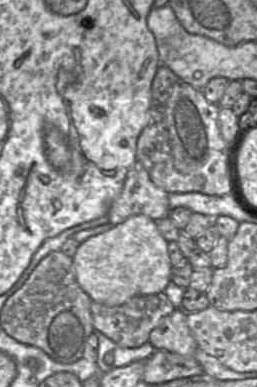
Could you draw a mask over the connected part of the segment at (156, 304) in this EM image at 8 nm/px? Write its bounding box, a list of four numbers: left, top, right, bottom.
[91,292,175,348]

